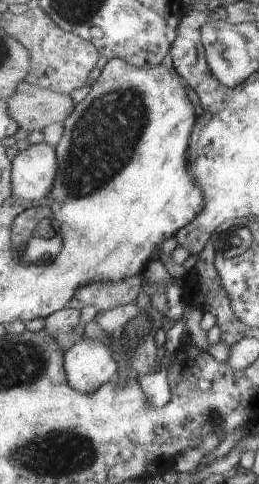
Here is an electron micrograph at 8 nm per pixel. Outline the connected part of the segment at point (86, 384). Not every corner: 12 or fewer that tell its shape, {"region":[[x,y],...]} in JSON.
{"region":[[84,335],[64,353],[69,385],[95,393],[120,376],[107,344]]}

